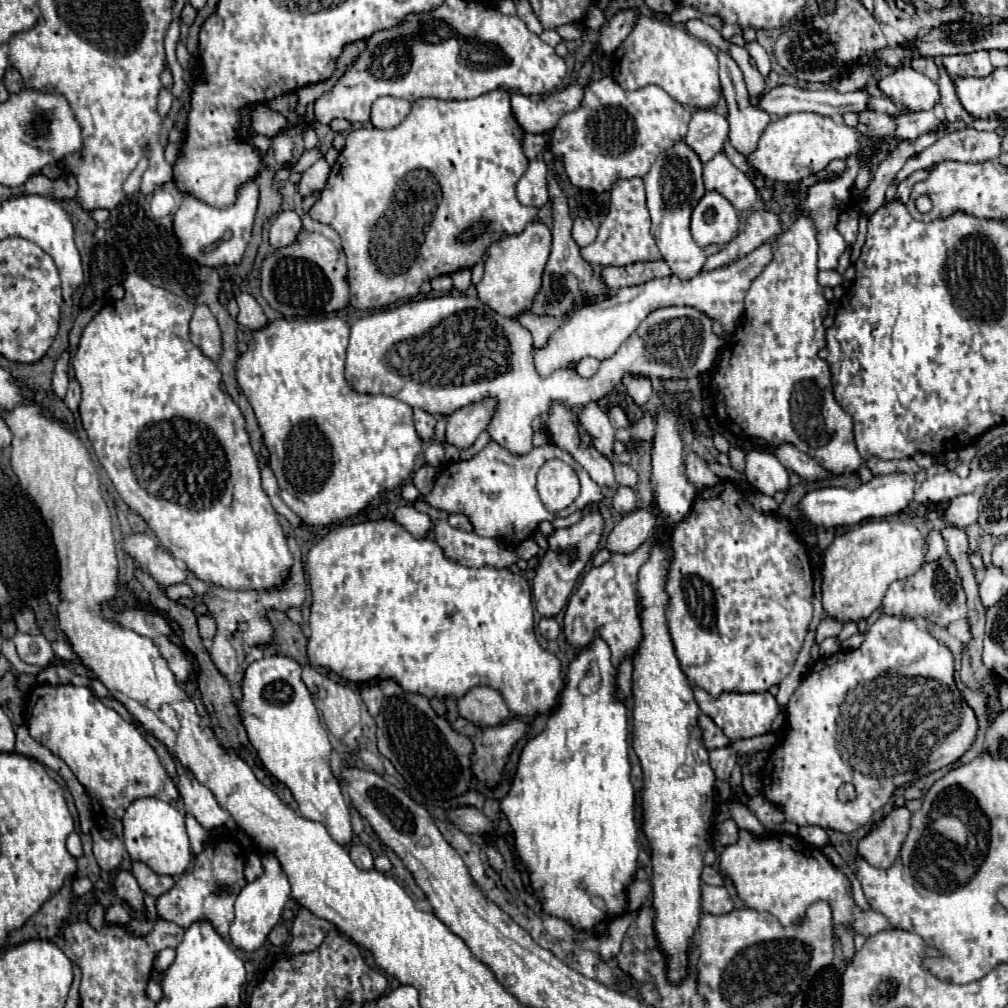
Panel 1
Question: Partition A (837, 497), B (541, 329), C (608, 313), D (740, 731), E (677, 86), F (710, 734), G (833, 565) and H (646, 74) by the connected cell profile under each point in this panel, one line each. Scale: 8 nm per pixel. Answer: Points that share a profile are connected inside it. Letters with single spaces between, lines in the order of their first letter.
A
B
C
D
E H
F
G

